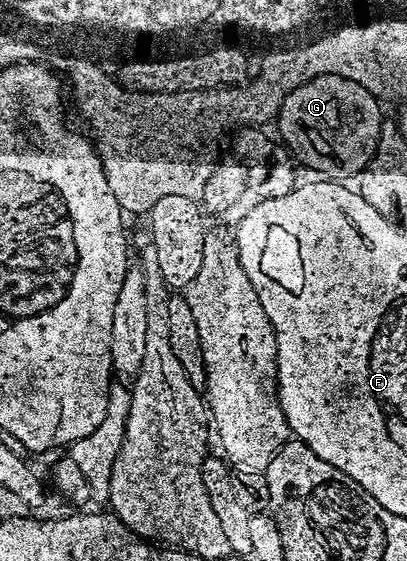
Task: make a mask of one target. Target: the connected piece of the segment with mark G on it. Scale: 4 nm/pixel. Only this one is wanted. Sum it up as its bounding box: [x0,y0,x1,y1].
[279,74,382,176]

